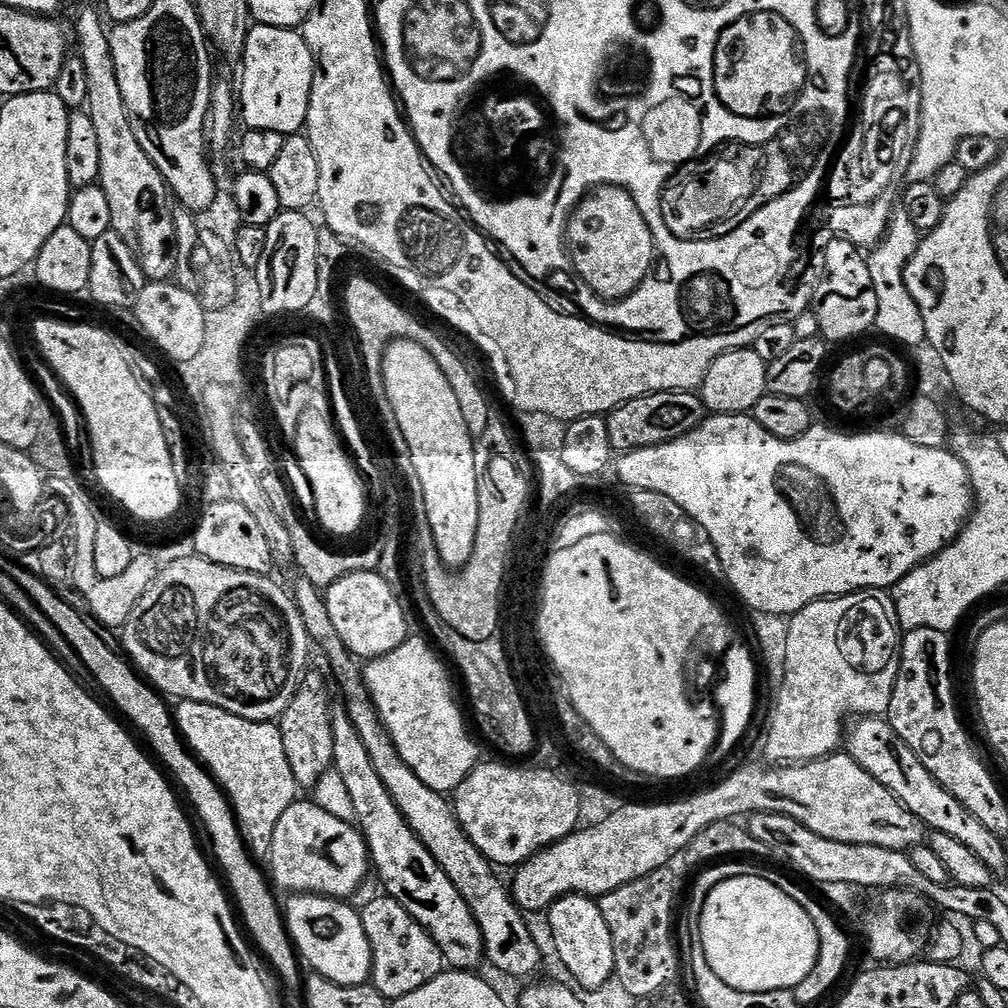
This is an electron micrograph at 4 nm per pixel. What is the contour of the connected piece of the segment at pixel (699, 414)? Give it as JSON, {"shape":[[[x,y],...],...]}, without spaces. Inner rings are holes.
{"shape":[[[695,391],[655,392],[649,396],[634,398],[607,413],[610,442],[617,453],[632,452],[655,444],[665,444],[674,438],[684,436],[706,418],[704,401]]]}

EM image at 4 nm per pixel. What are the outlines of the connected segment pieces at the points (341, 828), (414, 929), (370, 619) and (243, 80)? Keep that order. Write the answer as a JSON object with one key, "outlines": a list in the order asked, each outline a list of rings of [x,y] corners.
{"outlines":[[[[308,798],[297,799],[288,807],[286,814],[278,818],[278,826],[274,826],[271,860],[271,883],[277,889],[285,888],[288,894],[311,894],[344,900],[355,897],[365,883],[364,878],[368,872],[370,874],[364,837],[351,823],[326,814],[322,806]]],[[[387,894],[373,895],[369,904],[360,912],[362,926],[372,951],[372,974],[370,983],[391,1002],[406,994],[414,994],[426,982],[430,982],[445,971],[446,963],[434,938],[394,897]]],[[[357,570],[346,574],[324,592],[326,610],[330,610],[338,638],[342,638],[353,656],[364,662],[390,654],[390,650],[398,650],[398,646],[409,639],[408,616],[400,605],[400,599],[394,590],[390,590],[386,578],[382,578],[376,570]]],[[[253,23],[248,29],[248,37],[244,43],[243,64],[244,73],[240,76],[240,84],[238,80],[238,112],[243,123],[245,120],[248,128],[274,130],[286,138],[297,135],[308,123],[308,106],[314,71],[312,55],[303,35],[291,28]]]]}

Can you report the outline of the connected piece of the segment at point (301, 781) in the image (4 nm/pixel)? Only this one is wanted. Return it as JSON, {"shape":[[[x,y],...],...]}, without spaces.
{"shape":[[[310,670],[305,673],[304,681],[299,684],[294,698],[278,721],[286,760],[294,773],[297,787],[301,789],[310,790],[318,778],[331,769],[334,752],[331,709],[323,676]]]}

